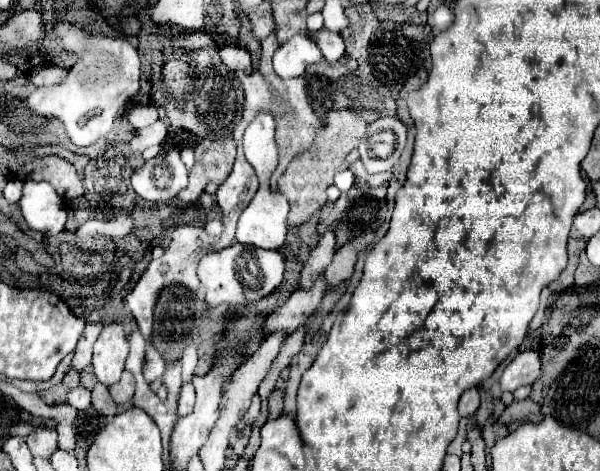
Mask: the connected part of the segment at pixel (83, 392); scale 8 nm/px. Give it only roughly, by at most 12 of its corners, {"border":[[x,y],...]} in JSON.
{"border":[[83,386],[69,390],[67,402],[87,410],[91,392]]}

